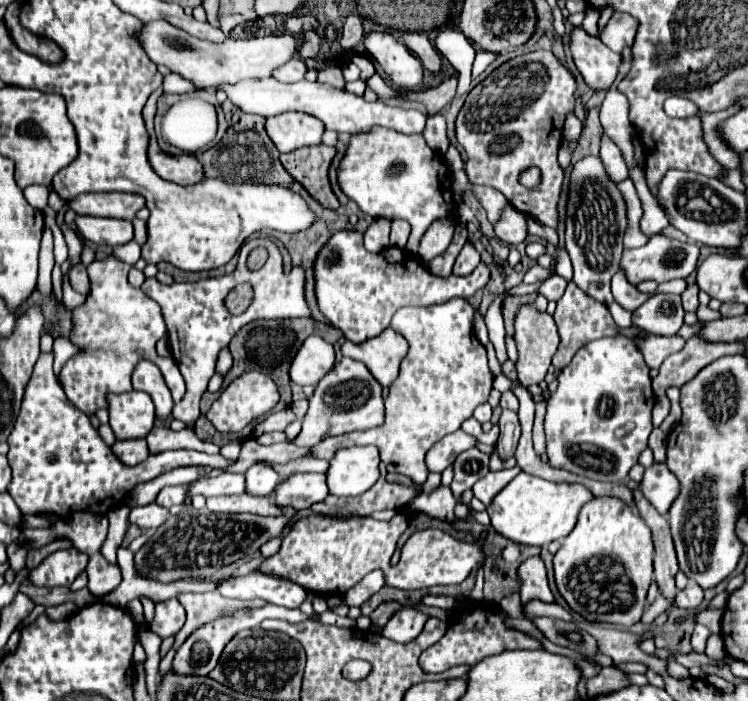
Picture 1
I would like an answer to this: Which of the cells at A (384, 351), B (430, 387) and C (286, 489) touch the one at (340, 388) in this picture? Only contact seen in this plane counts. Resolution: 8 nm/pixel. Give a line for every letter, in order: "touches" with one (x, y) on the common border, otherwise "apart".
A: touches (366, 368)
B: touches (354, 430)
C: apart

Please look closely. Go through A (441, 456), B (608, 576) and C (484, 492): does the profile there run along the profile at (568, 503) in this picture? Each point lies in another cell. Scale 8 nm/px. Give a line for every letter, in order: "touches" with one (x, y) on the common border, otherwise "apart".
A: apart
B: touches (577, 518)
C: touches (502, 488)

